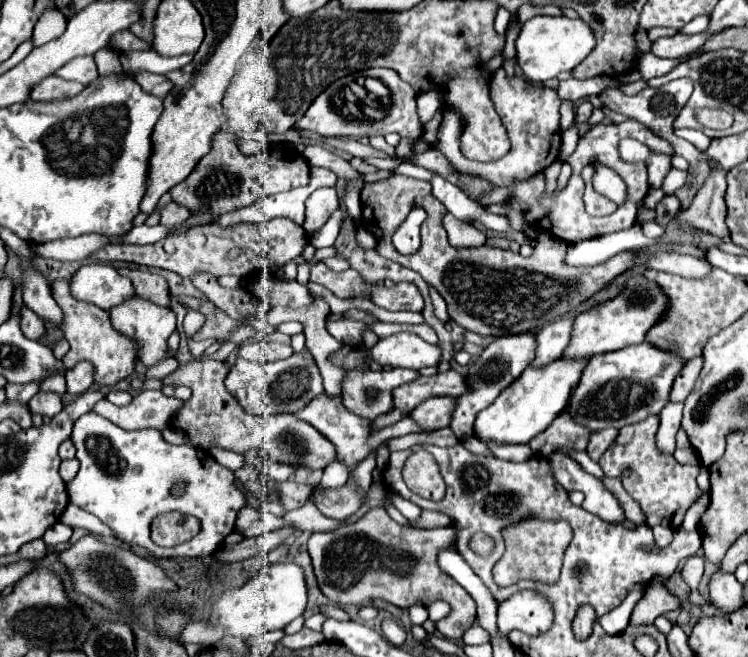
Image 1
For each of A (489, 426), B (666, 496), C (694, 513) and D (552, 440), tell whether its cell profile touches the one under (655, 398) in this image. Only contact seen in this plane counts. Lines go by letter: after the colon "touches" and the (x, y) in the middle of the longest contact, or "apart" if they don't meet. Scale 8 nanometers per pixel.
A: touches (577, 384)
B: touches (639, 421)
C: apart
D: touches (577, 422)

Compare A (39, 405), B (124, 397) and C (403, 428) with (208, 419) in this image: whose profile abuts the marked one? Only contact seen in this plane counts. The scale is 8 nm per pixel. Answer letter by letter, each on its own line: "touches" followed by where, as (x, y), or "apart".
A: apart
B: apart
C: touches (319, 432)

